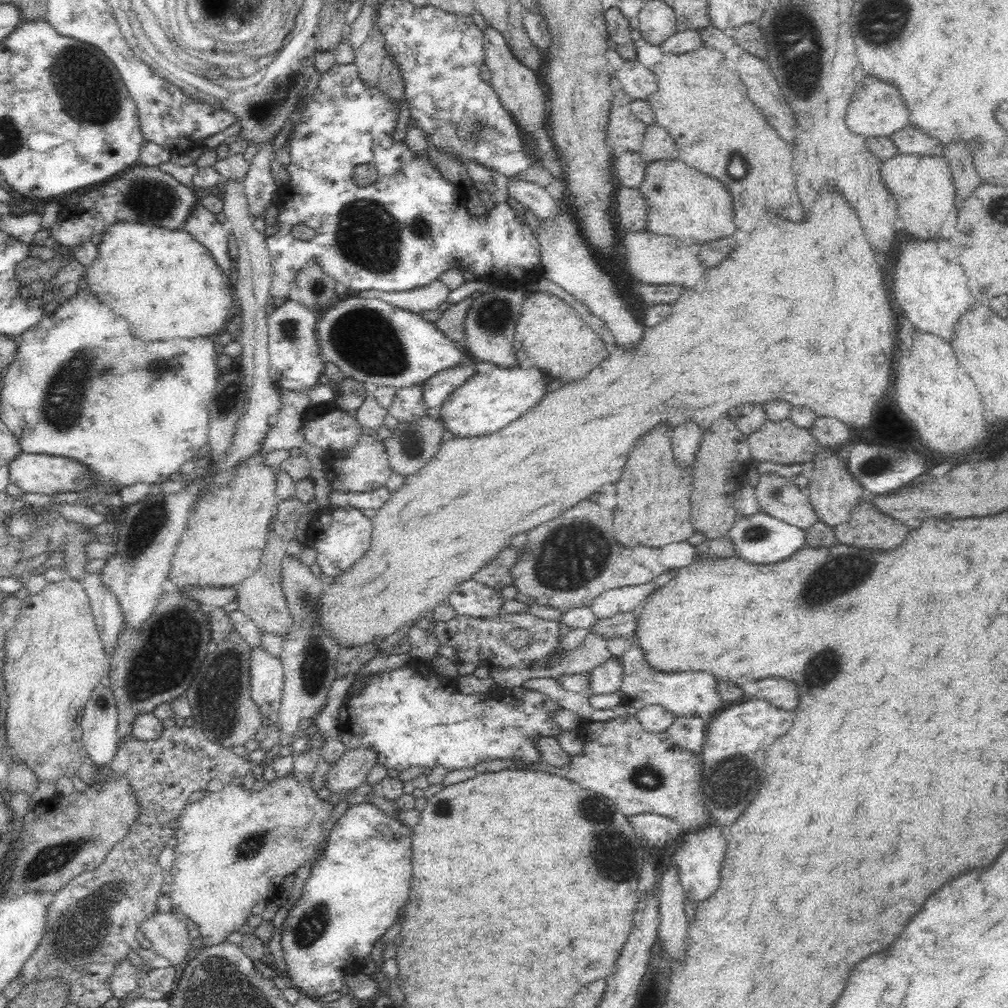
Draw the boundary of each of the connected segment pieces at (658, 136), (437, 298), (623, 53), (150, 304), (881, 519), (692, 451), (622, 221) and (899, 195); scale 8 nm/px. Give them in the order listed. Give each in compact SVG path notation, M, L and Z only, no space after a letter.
M656 123L647 125L639 153L647 163L660 159L678 159L678 149L674 144L674 138L668 129Z
M434 280L426 286L415 288L406 292L384 291L357 291L358 297L376 298L384 302L408 311L422 314L426 310L441 310L446 306L446 298L451 290L440 281Z
M610 8L603 12L603 15L610 47L616 50L625 61L636 61L636 47L632 40L633 23L618 8Z
M134 222L114 224L101 235L102 242L97 246L97 260L88 266L83 285L92 291L102 304L110 306L116 314L120 314L120 316L130 324L130 330L132 330L134 336L138 336L138 338L142 338L142 340L146 340L146 342L156 342L156 340L168 340L168 338L176 338L176 336L180 336L180 338L198 338L198 336L213 338L224 332L231 318L230 308L232 308L232 304L234 304L234 300L232 299L232 280L222 273L222 270L216 265L214 258L212 258L210 251L200 244L198 240L194 239L192 235L184 230L174 231Z
M871 498L862 499L851 510L849 519L833 527L837 543L862 549L896 548L910 529L874 507Z
M686 420L678 424L672 430L672 442L674 442L674 459L682 467L692 467L703 437L703 430L694 420Z
M617 187L615 190L615 214L617 228L622 231L647 231L648 228L647 199L638 188Z
M898 154L881 163L882 183L898 200L898 214L904 220L906 232L912 234L914 238L936 239L936 234L940 232L940 226L944 224L950 210L954 208L957 199L952 172L952 166L943 155Z

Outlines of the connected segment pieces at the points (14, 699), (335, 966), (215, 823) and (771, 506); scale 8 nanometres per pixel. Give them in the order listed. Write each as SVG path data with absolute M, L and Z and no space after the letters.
M83 581L49 582L39 593L23 599L15 625L5 636L4 655L2 670L9 697L6 750L11 749L13 761L24 761L40 782L76 775L89 785L95 767L81 743L82 710L101 678L109 675L111 657L104 650Z
M372 803L349 805L329 832L325 851L317 860L303 887L301 896L288 911L281 931L281 949L288 967L287 981L302 995L319 998L339 991L345 978L360 972L370 950L380 936L400 918L400 910L408 904L412 880L413 827L388 816Z
M294 772L289 776L277 776L276 780L266 783L264 788L260 791L253 789L246 789L242 787L238 781L226 783L223 789L219 792L207 791L202 799L195 801L191 800L184 808L180 816L178 830L175 832L177 844L174 848L175 860L172 868L168 871L167 876L170 883L170 904L171 909L179 909L185 916L188 916L193 923L197 925L200 936L198 940L202 941L207 947L220 944L227 940L227 936L232 932L238 932L243 924L246 924L248 916L252 914L252 907L256 906L260 900L267 900L278 890L278 887L284 882L286 876L293 874L297 868L303 866L307 860L318 850L318 844L323 838L324 832L323 823L326 823L328 818L331 818L333 811L332 803L328 800L323 800L318 797L318 793L312 787L310 781L312 775L298 781Z
M774 473L760 475L759 480L760 482L755 487L755 495L760 511L804 530L818 521L816 511L812 508L812 503L810 503L810 499L808 498L808 488L802 488L796 484L792 484L792 477L786 478Z

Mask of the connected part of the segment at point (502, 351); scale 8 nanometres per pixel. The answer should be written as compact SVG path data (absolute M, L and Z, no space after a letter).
M496 287L492 292L482 293L472 299L472 304L465 318L466 353L478 362L492 362L504 368L512 368L524 363L516 358L513 347L515 341L515 326L520 316L522 303L528 296L523 287Z

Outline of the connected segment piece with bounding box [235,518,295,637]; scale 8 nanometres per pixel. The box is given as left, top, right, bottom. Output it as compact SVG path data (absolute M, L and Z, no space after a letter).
M272 518L267 544L262 558L259 560L259 565L248 578L236 586L237 596L235 598L238 601L238 609L256 623L261 633L278 634L281 637L282 634L291 630L291 626L295 622L281 585L281 564L287 554L286 548L287 543L284 543L273 530Z

